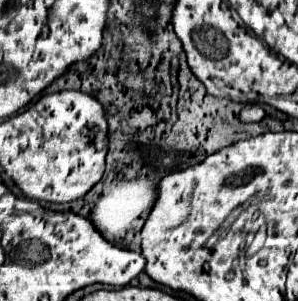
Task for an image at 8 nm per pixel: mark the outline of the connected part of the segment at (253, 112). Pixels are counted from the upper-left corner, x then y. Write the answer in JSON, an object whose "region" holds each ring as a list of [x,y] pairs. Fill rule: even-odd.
{"region":[[[257,103],[245,105],[243,111],[241,111],[241,121],[243,121],[243,123],[257,123],[257,121],[261,121],[263,117],[265,117],[265,111],[263,111],[263,107],[257,105]]]}

